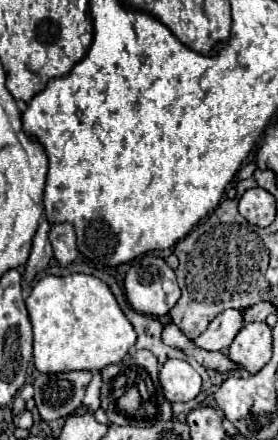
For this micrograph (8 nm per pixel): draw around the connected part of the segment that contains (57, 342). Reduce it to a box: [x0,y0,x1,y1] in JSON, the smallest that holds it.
[27,274,135,372]

